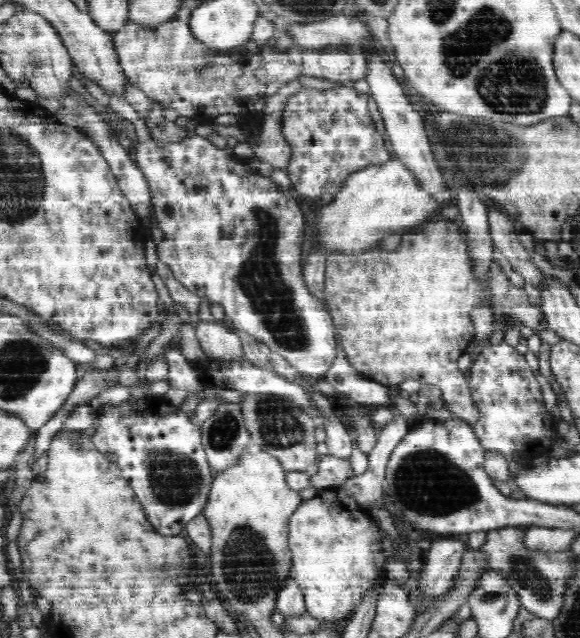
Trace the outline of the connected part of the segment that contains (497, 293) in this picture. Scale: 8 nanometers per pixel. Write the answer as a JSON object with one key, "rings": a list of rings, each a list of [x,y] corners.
{"rings":[[[427,222],[421,232],[405,234],[395,252],[377,248],[361,254],[333,254],[326,262],[323,292],[326,308],[337,330],[338,342],[357,372],[387,387],[399,385],[407,378],[413,378],[421,384],[433,384],[442,390],[445,407],[472,425],[480,416],[479,409],[473,404],[466,372],[457,368],[459,356],[466,353],[465,348],[475,334],[469,316],[471,310],[477,308],[477,304],[483,302],[485,294],[488,294],[491,296],[490,308],[495,314],[505,314],[509,300],[509,316],[523,322],[527,328],[536,330],[544,314],[537,305],[531,303],[525,289],[505,278],[503,268],[494,260],[488,268],[486,281],[479,280],[473,273],[468,246],[462,234],[451,236],[451,232],[443,230],[443,226],[443,222]]]}

